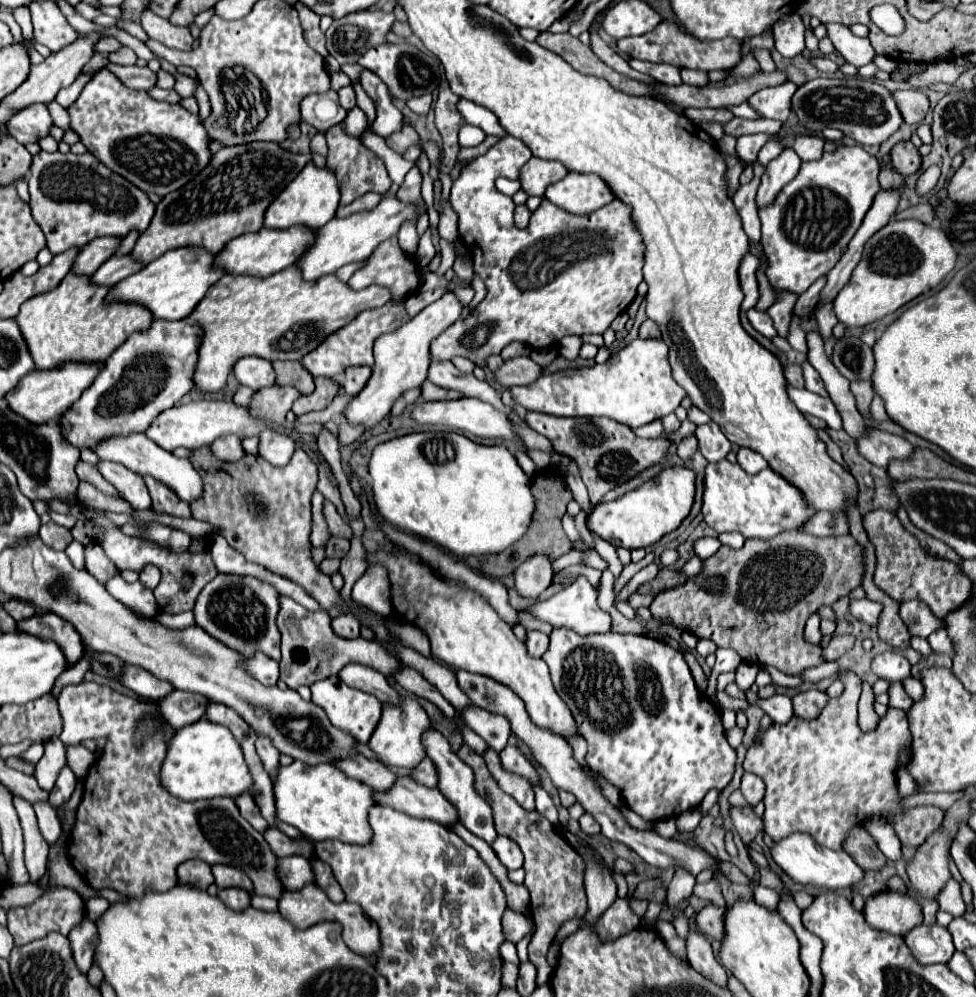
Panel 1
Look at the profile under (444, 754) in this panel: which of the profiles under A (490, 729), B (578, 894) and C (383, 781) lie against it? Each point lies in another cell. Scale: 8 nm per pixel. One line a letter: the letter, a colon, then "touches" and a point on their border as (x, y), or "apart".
A: apart
B: touches (478, 792)
C: apart

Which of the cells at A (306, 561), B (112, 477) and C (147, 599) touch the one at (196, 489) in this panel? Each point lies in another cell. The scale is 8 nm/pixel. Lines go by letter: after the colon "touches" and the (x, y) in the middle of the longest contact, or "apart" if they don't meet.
A: touches (202, 479)
B: touches (124, 465)
C: apart

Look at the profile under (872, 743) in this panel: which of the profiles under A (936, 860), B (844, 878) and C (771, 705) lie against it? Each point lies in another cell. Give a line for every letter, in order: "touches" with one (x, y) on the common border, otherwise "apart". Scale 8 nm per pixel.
A: touches (929, 834)
B: touches (812, 837)
C: touches (784, 722)

